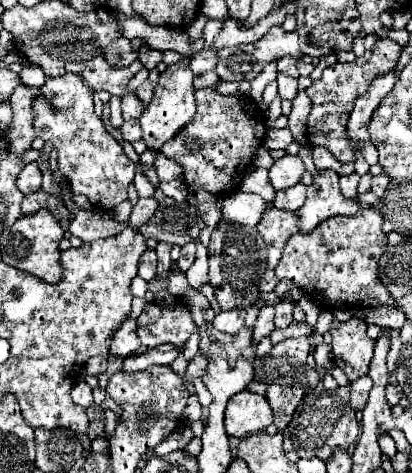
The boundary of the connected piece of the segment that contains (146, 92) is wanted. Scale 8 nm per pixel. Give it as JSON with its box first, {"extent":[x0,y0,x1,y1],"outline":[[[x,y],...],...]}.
{"extent":[136,68,160,104],"outline":[[[154,68],[154,70],[150,72],[148,80],[136,90],[136,96],[138,96],[144,104],[150,104],[150,100],[152,100],[152,96],[154,96],[154,84],[158,84],[158,76],[160,76],[160,72]]]}

